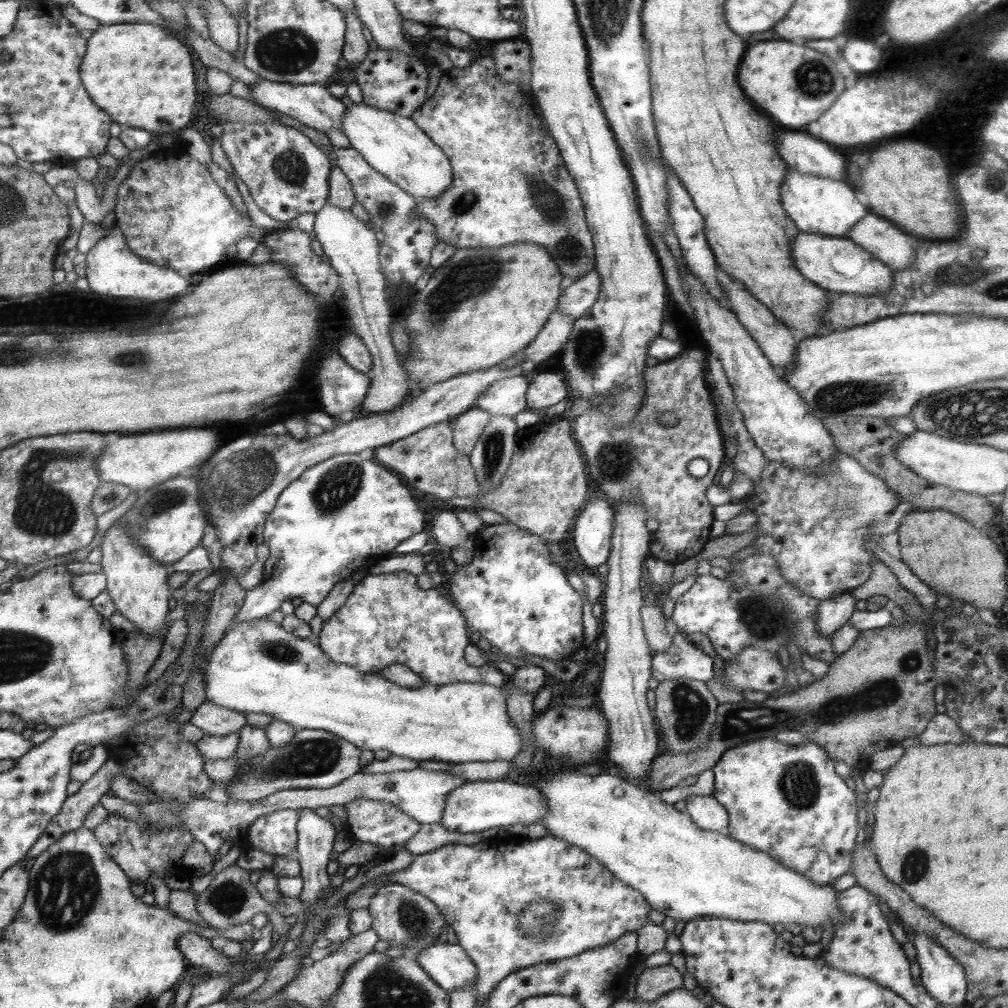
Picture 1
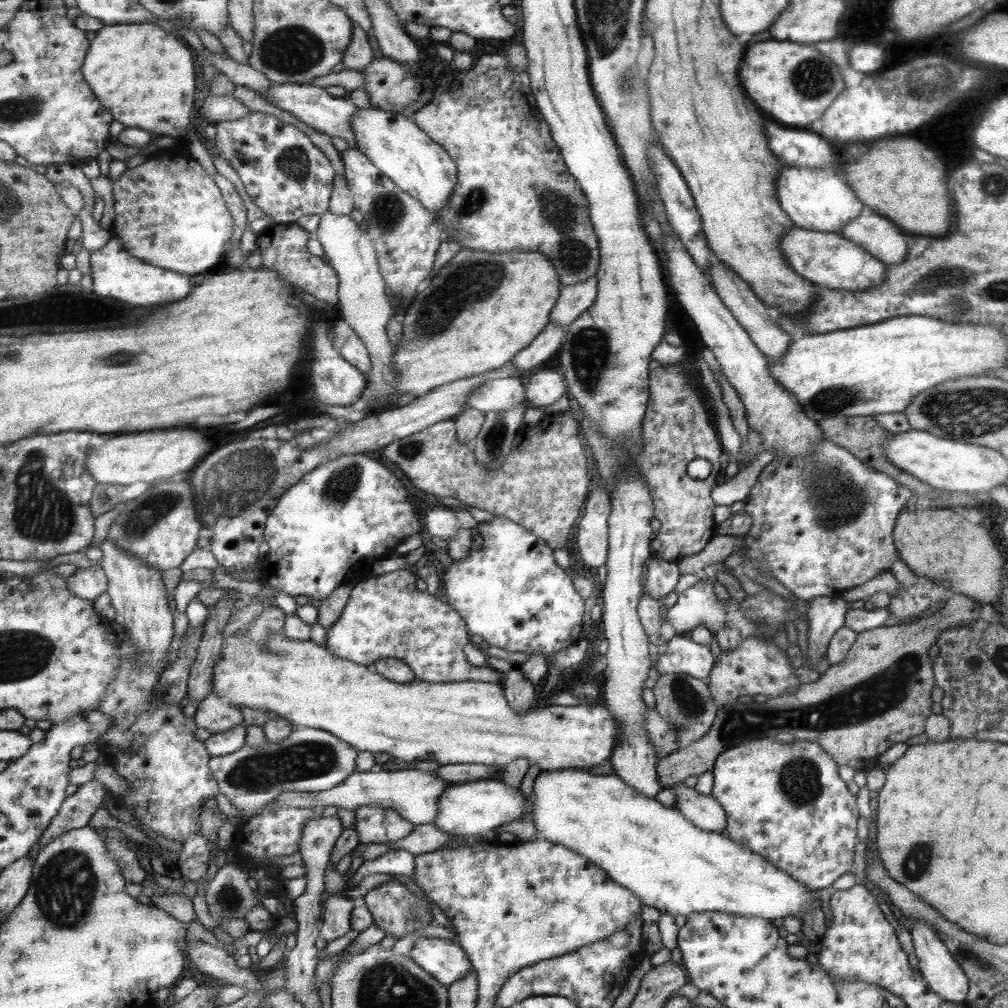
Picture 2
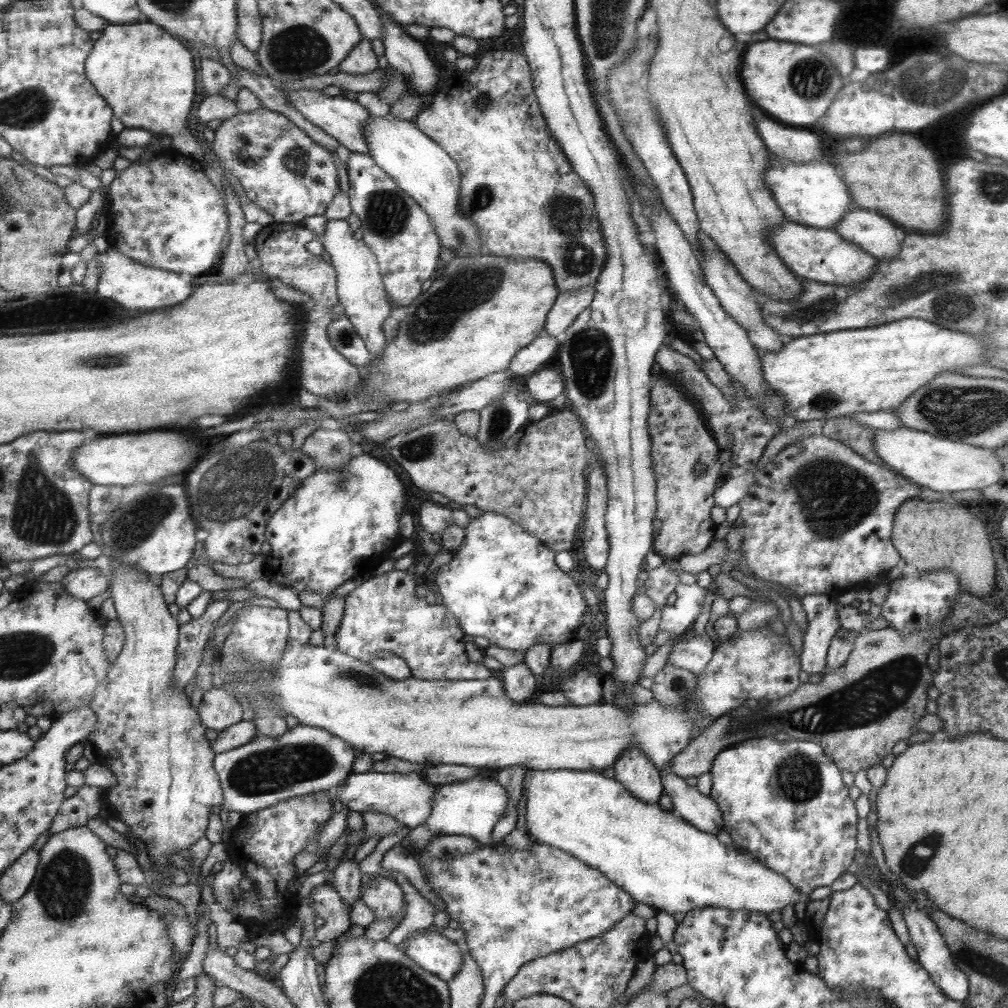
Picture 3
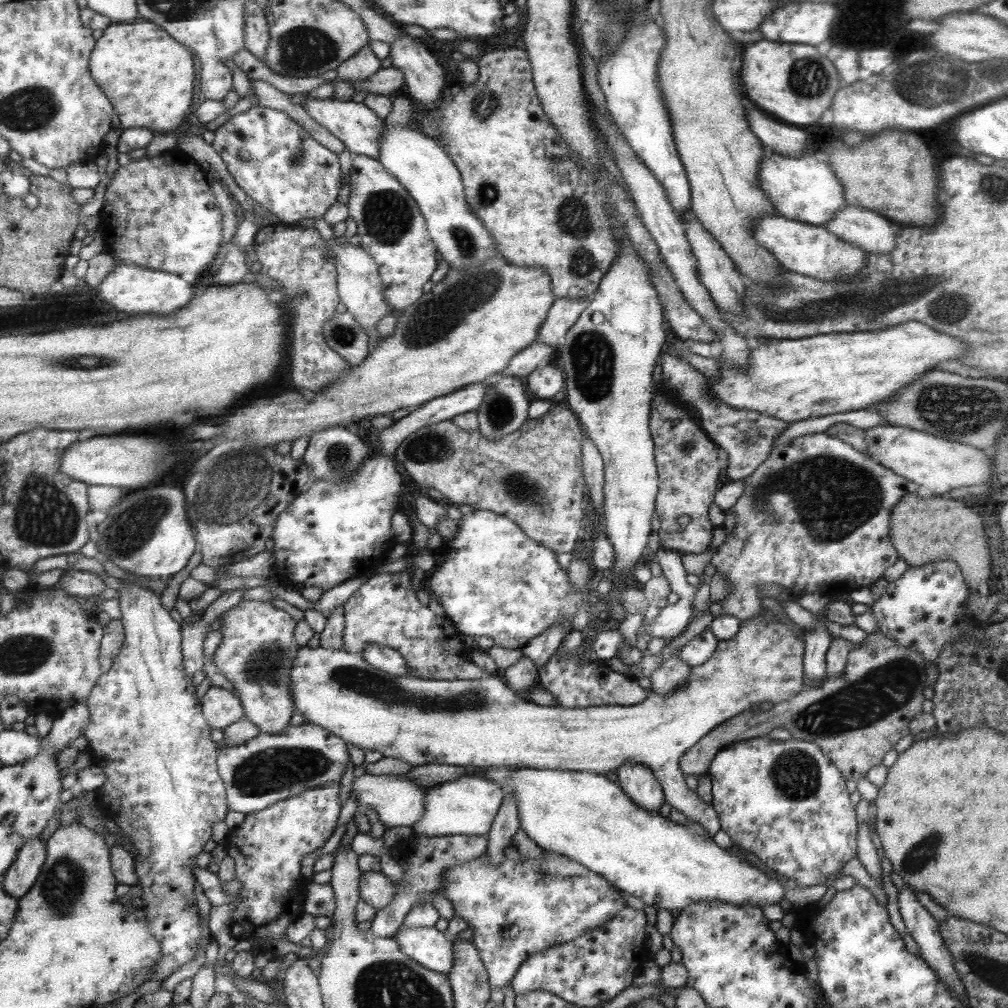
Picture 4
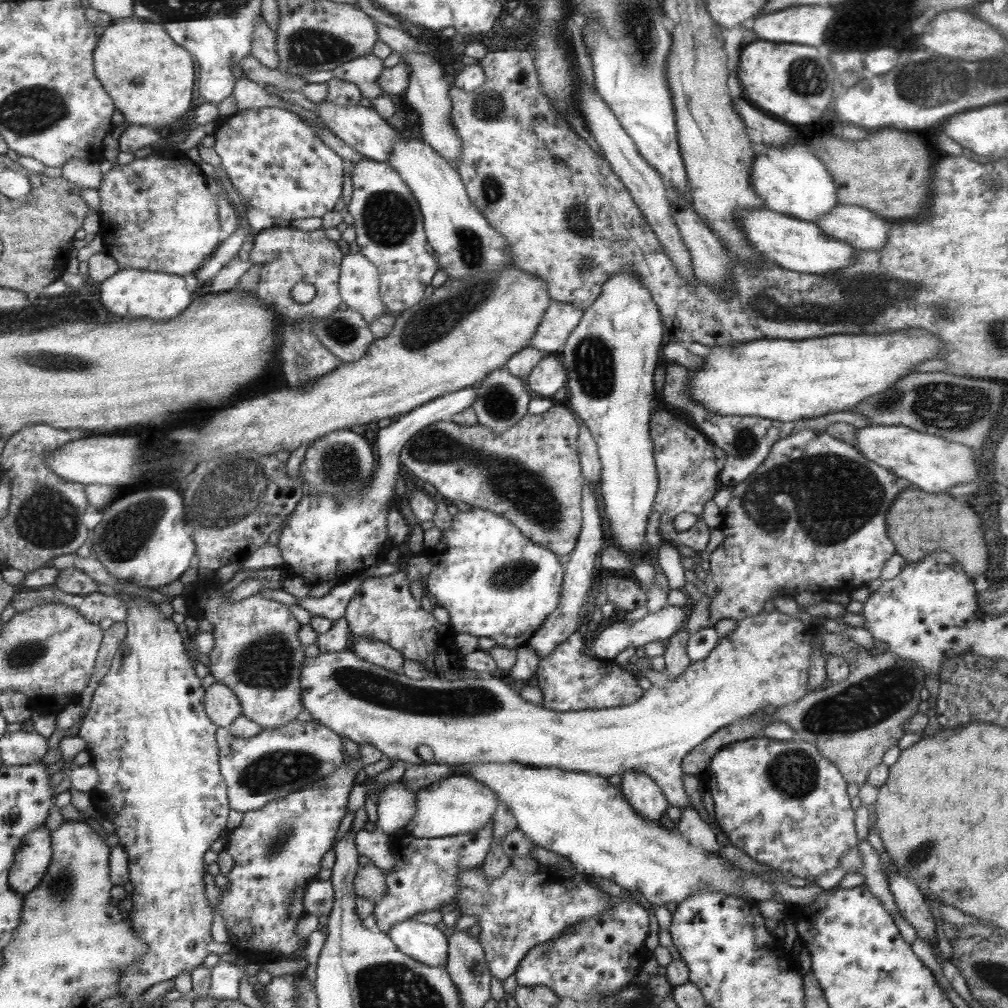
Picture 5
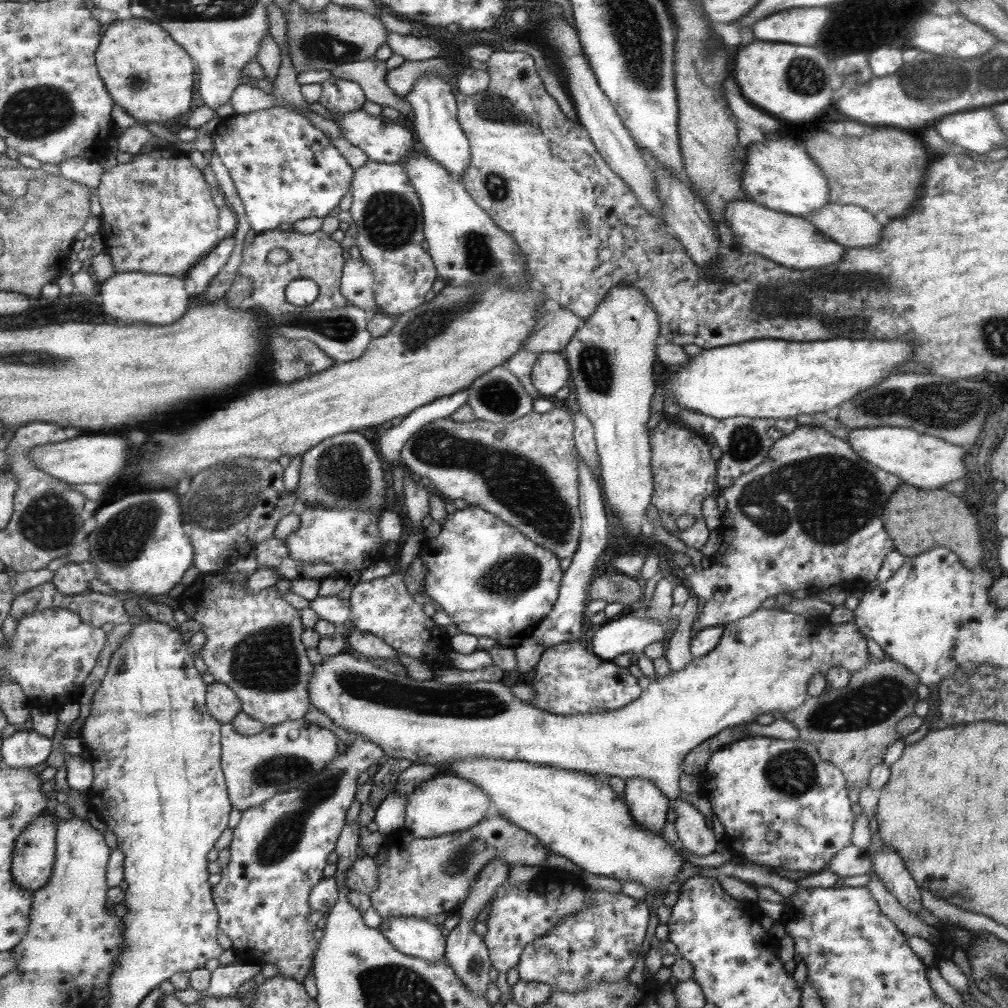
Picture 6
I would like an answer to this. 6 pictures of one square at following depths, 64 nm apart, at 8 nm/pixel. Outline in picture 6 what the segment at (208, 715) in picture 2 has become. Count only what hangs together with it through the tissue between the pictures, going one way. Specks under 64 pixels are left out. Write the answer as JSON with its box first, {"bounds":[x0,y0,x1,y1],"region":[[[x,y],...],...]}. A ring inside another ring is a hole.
{"bounds":[207,683,243,724],"region":[[[224,683],[208,685],[207,709],[219,722],[231,724],[243,712],[242,703],[235,690]]]}

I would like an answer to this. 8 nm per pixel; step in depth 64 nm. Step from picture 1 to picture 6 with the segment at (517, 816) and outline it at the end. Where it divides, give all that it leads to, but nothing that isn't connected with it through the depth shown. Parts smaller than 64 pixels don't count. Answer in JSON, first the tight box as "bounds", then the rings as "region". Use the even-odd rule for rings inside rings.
{"bounds":[404,774,493,838],"region":[[[445,774],[436,776],[416,788],[406,798],[404,831],[416,838],[436,838],[445,834],[459,833],[479,825],[493,806],[489,794],[467,779]]]}

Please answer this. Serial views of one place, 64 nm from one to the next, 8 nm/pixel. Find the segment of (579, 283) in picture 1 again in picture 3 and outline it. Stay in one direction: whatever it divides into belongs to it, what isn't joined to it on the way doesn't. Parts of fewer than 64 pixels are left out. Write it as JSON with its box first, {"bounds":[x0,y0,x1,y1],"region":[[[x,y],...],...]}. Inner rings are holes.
{"bounds":[544,288,596,338],"region":[[[594,288],[568,290],[559,292],[554,308],[548,313],[547,325],[544,326],[544,336],[558,338],[576,321],[577,316],[592,305],[596,292]]]}

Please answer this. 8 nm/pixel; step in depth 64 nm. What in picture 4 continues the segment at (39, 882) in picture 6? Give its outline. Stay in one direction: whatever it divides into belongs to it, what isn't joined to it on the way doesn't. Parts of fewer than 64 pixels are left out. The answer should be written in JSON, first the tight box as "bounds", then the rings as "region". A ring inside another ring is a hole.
{"bounds":[7,836,48,900],"region":[[[37,836],[23,847],[19,859],[7,874],[8,895],[16,900],[31,894],[32,888],[44,874],[43,868],[48,860],[47,842]]]}

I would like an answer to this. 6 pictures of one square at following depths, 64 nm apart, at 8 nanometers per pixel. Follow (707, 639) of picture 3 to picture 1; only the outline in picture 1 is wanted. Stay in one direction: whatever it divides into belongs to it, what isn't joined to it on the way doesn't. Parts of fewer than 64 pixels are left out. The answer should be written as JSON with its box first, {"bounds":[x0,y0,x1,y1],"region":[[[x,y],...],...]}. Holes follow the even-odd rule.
{"bounds":[651,632,715,682],"region":[[[677,632],[673,635],[673,645],[666,652],[656,653],[651,667],[658,682],[673,677],[707,682],[715,678],[712,664],[712,657],[703,653],[684,633]]]}

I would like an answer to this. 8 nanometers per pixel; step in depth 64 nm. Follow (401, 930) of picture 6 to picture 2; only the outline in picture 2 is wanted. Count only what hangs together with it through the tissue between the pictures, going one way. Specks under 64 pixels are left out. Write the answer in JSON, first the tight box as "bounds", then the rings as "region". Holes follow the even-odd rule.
{"bounds":[408,938,473,988],"region":[[[419,938],[408,956],[447,988],[462,980],[473,968],[467,951],[448,939]]]}

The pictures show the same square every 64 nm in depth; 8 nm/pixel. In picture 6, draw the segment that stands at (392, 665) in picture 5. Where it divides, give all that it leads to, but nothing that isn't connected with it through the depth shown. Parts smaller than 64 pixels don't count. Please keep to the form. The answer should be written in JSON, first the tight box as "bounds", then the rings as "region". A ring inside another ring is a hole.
{"bounds":[310,582,399,660],"region":[[[348,582],[348,584],[334,596],[329,597],[316,597],[310,601],[310,608],[318,614],[318,618],[327,620],[332,624],[335,624],[337,627],[342,625],[345,626],[348,630],[347,641],[351,650],[357,652],[357,656],[363,654],[367,658],[381,658],[381,660],[399,660],[398,653],[394,650],[389,644],[386,644],[381,638],[370,634],[369,632],[360,632],[351,626],[351,610],[350,610],[350,601],[351,601],[351,592],[355,585]]]}

